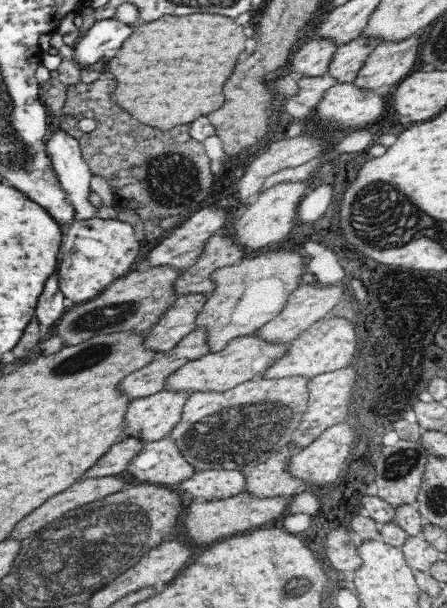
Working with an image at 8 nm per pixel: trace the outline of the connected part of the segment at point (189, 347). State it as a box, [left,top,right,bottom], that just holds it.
[116,329,208,402]

